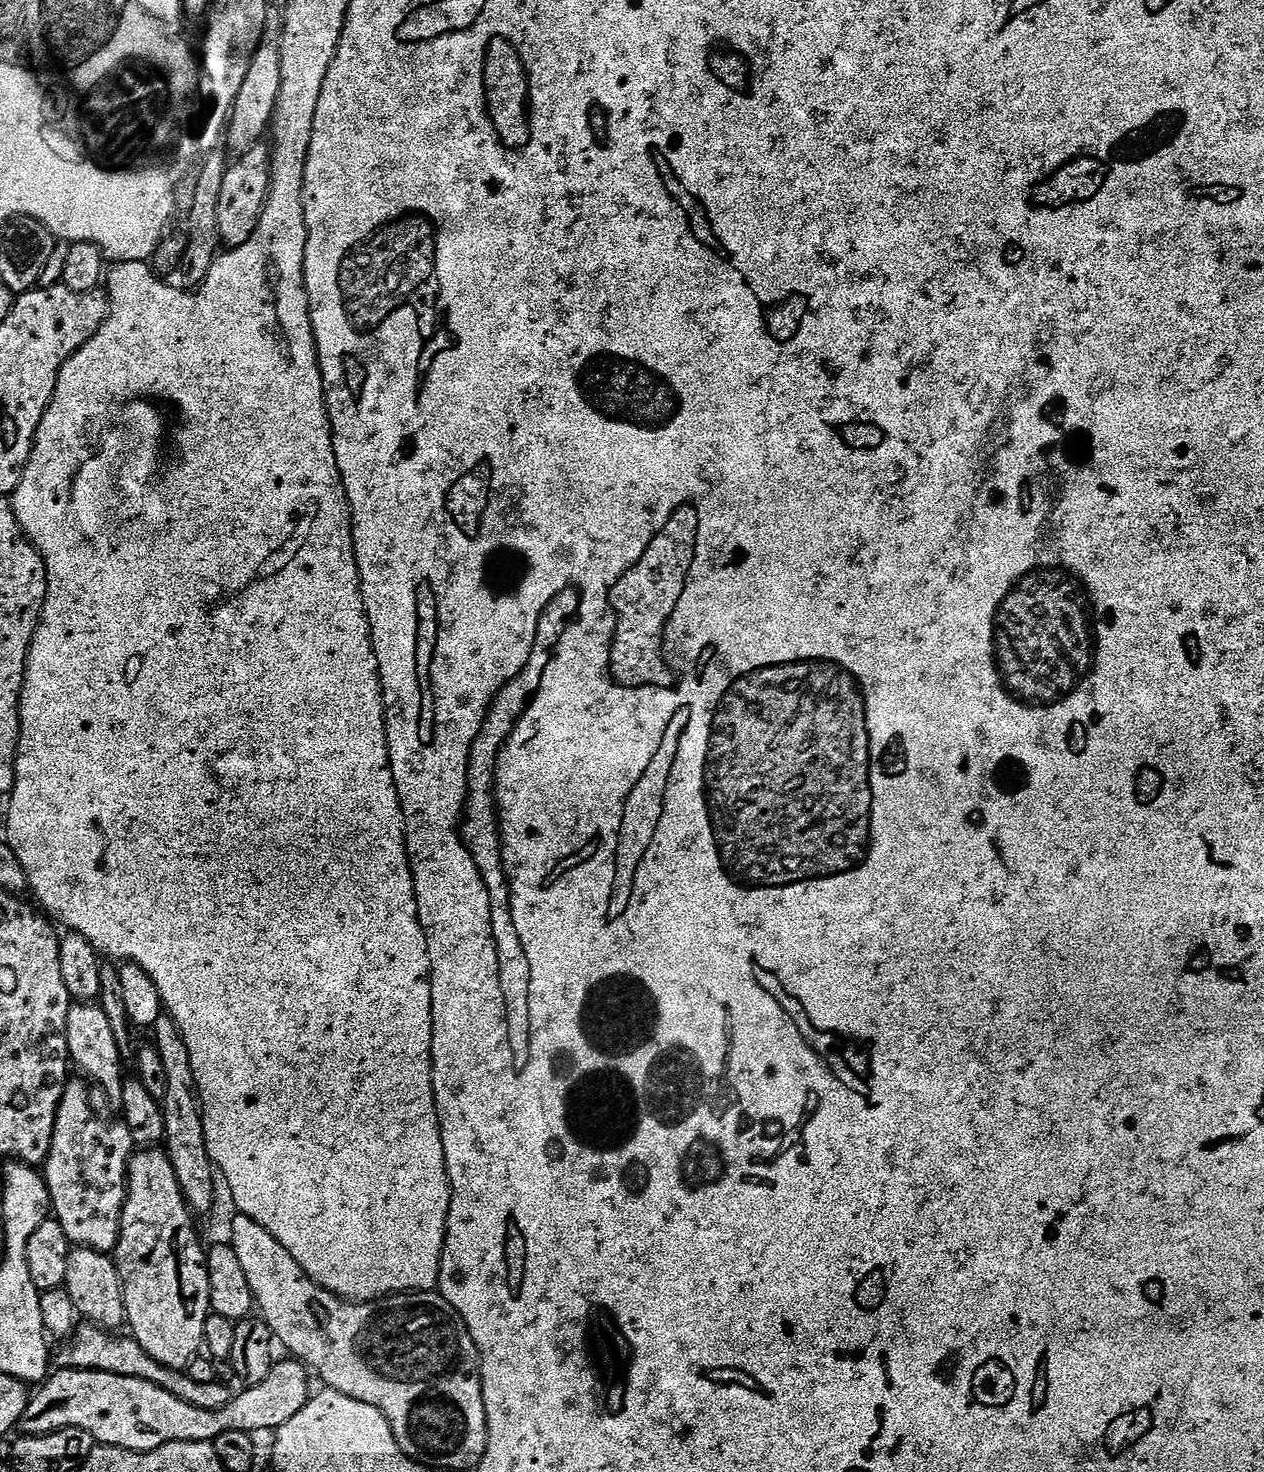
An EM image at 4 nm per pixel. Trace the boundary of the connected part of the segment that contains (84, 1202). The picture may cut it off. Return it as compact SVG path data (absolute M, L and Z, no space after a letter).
M69 1079L64 1087L62 1102L54 1122L54 1138L48 1159L42 1165L42 1175L48 1183L55 1219L62 1222L62 1230L66 1230L66 1238L70 1238L72 1245L112 1254L115 1253L120 1237L124 1199L128 1197L128 1164L134 1155L136 1143L123 1122L116 1121L115 1124L112 1120L103 1120L96 1116L92 1096L88 1093L89 1085L83 1079L80 1080Z

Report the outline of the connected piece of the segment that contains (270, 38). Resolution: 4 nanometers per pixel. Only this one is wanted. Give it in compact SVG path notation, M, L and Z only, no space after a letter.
M269 11L268 21L264 27L262 38L258 42L258 50L254 50L254 58L250 62L250 70L238 90L238 98L234 98L232 113L228 115L226 129L226 148L232 154L249 152L255 144L261 143L269 135L272 127L272 116L276 112L278 94L282 90L282 42L284 41L284 18L279 11Z

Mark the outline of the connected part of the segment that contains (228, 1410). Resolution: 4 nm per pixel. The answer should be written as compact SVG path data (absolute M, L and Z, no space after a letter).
M295 1358L277 1359L272 1365L270 1374L262 1378L262 1382L245 1387L245 1392L237 1391L228 1405L220 1409L199 1409L175 1397L171 1392L160 1389L142 1378L122 1377L116 1373L84 1371L81 1368L65 1368L56 1370L48 1379L39 1385L40 1393L33 1395L22 1414L18 1428L23 1435L41 1436L47 1432L56 1432L59 1428L77 1428L86 1430L96 1440L97 1445L110 1448L125 1448L135 1452L153 1452L174 1442L215 1442L224 1432L256 1432L271 1433L281 1428L310 1398L308 1392L308 1376L310 1372L305 1365Z

